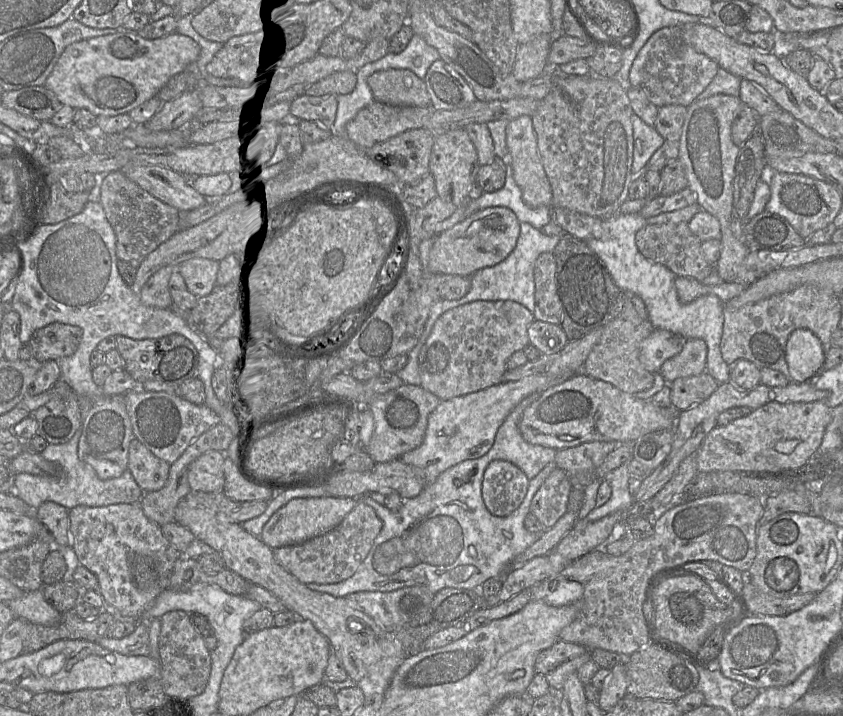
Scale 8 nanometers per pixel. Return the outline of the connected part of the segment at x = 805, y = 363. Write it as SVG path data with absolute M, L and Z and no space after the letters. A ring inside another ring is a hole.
M808 329L794 330L786 345L786 362L794 383L814 382L826 356L819 338Z

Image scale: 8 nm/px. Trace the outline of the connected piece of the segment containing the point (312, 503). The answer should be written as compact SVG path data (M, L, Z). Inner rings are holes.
M296 498L278 509L265 523L260 539L271 549L299 545L336 528L356 506L358 498Z

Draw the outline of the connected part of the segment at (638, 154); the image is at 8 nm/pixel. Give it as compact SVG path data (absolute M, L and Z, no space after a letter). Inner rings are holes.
M635 114L632 116L634 150L633 178L643 175L652 155L663 145L665 139L654 127L646 124Z

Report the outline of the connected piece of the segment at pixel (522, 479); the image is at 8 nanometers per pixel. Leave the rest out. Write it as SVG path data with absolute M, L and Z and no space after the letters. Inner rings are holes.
M508 461L490 462L482 481L482 498L487 510L497 517L510 515L523 502L529 481L520 468Z

